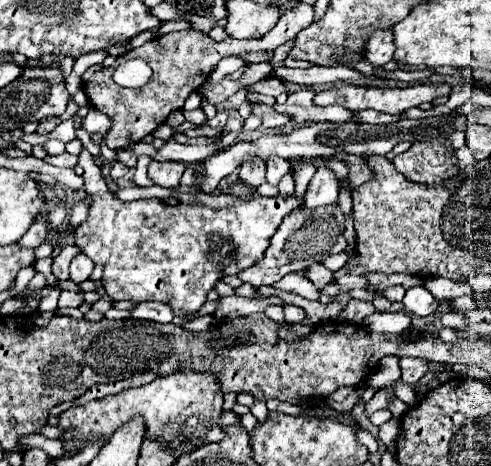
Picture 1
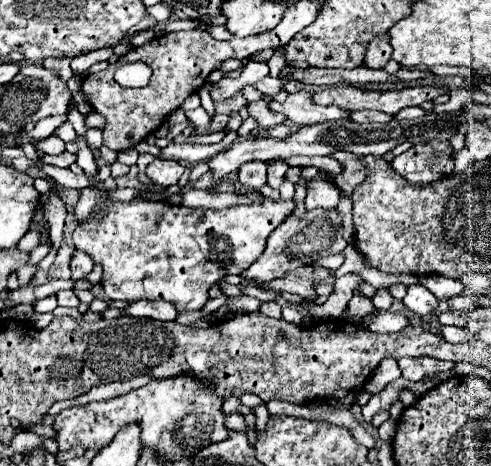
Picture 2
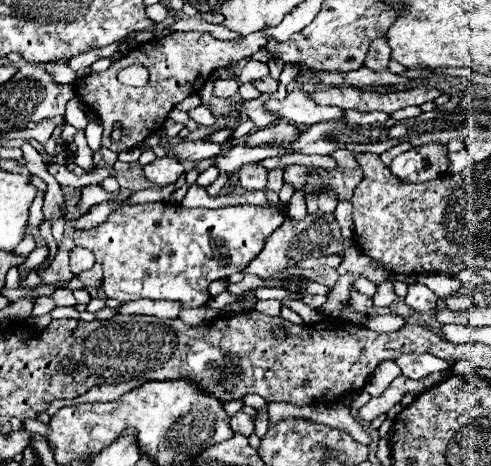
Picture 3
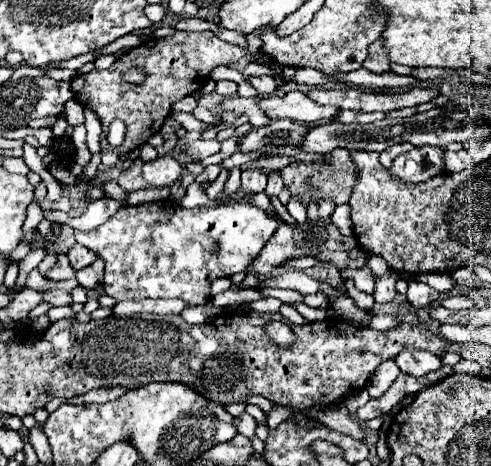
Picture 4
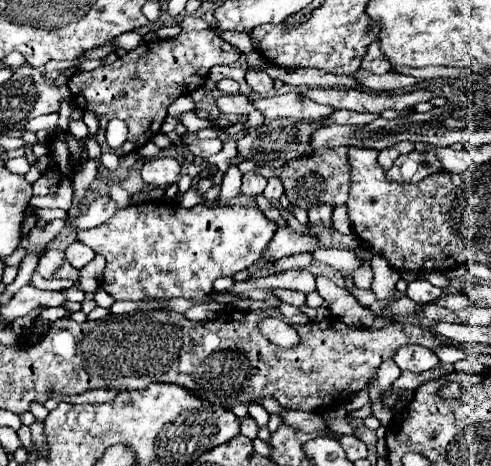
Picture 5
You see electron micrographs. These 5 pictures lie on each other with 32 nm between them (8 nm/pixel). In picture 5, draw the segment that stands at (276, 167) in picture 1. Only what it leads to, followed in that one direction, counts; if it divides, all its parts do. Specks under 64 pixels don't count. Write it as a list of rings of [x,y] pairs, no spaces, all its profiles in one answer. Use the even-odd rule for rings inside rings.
[[[268,178],[268,186],[266,186],[266,190],[264,190],[264,196],[266,196],[272,204],[278,202],[278,198],[282,196],[282,192],[284,192],[282,180],[280,180],[280,178]]]

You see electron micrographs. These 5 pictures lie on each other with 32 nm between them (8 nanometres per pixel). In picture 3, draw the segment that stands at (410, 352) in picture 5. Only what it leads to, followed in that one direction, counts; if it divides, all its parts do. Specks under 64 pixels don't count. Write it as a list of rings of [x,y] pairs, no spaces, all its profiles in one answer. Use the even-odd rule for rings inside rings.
[[[420,354],[420,356],[400,356],[396,360],[396,364],[400,366],[402,374],[406,378],[424,378],[432,372],[444,372],[444,370],[450,370],[452,364],[448,360],[440,360],[436,356],[428,356],[428,354]]]

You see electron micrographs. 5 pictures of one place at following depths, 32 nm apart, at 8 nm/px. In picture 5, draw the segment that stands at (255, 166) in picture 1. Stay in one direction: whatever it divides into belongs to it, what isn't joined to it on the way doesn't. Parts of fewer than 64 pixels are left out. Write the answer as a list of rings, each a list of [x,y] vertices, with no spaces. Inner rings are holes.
[[[256,172],[242,174],[242,194],[254,198],[254,196],[262,194],[264,188],[266,188],[266,178],[264,176],[260,176]]]

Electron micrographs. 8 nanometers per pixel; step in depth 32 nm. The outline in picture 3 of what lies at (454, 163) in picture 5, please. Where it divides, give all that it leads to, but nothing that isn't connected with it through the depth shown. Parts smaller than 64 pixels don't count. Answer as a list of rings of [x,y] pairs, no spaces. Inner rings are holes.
[[[468,148],[460,150],[460,152],[452,152],[450,154],[450,164],[454,172],[462,172],[472,164],[472,152],[468,152]]]

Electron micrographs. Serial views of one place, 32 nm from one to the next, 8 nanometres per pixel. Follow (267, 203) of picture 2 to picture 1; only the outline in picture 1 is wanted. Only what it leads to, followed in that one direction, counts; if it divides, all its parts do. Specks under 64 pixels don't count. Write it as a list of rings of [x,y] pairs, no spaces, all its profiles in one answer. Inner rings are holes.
[[[86,148],[78,158],[80,166],[84,168],[84,188],[90,198],[90,210],[88,220],[74,234],[76,246],[80,246],[92,262],[104,264],[104,290],[110,300],[132,300],[136,304],[156,300],[168,304],[176,316],[194,314],[206,302],[206,294],[224,274],[238,274],[262,260],[282,218],[304,202],[302,198],[282,194],[274,198],[260,196],[242,182],[236,182],[238,204],[228,208],[208,208],[204,204],[164,204],[162,200],[122,202],[108,192],[102,170],[94,164]]]

